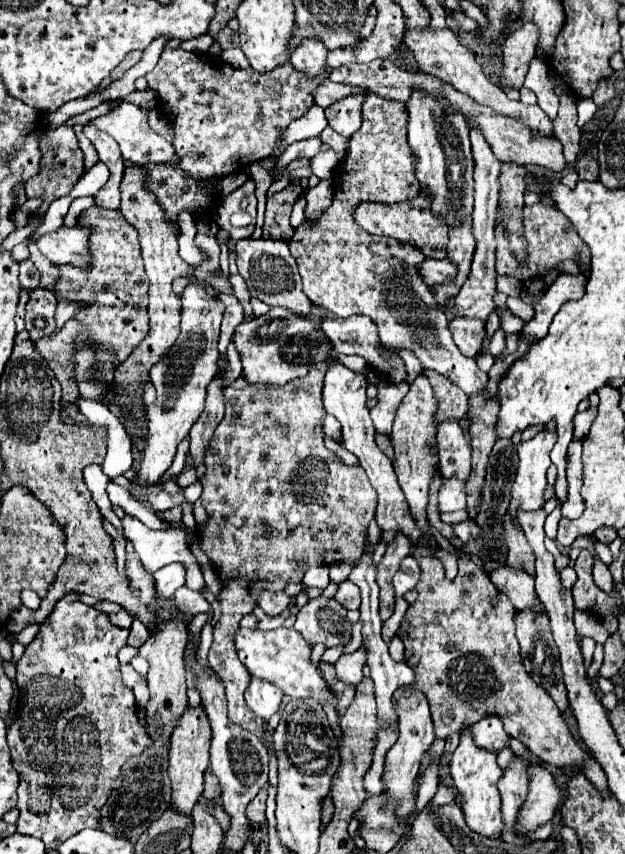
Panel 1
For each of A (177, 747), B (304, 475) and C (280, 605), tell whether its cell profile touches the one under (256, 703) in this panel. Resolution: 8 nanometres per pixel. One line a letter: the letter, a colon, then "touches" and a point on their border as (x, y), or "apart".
A: apart
B: touches (248, 705)
C: apart

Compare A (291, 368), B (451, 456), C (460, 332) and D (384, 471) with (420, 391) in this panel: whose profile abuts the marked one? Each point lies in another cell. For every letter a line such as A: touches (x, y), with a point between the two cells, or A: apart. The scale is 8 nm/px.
A: apart
B: touches (437, 455)
C: apart
D: touches (406, 500)

